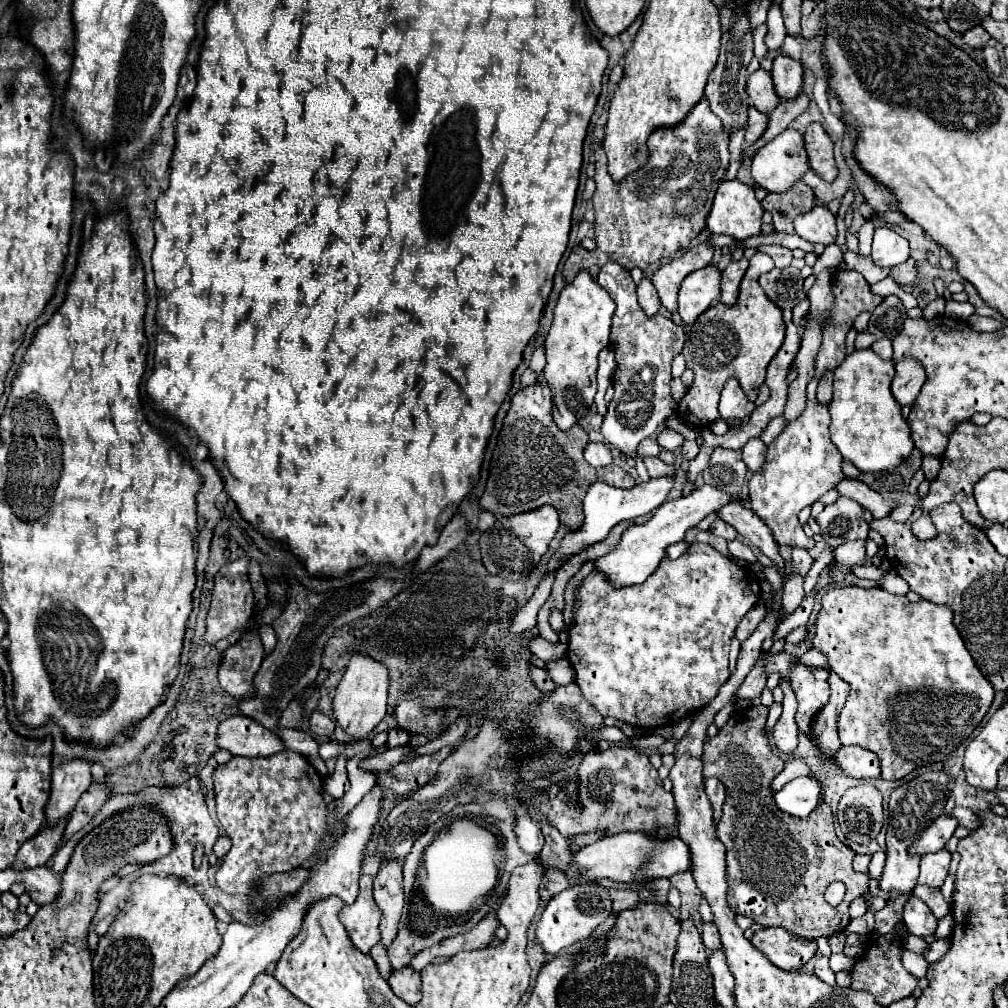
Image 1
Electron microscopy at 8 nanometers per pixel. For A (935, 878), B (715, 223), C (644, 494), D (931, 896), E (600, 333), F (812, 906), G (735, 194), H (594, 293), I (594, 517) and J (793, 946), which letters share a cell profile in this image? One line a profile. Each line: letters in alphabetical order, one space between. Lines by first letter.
A
B G
C I
D
E H
F
J

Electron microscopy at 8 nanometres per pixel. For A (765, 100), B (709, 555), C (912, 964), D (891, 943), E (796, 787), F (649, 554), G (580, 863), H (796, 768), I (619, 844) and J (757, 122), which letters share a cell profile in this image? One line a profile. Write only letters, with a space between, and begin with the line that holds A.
A
B
C
D
E
F
G I
H
J

